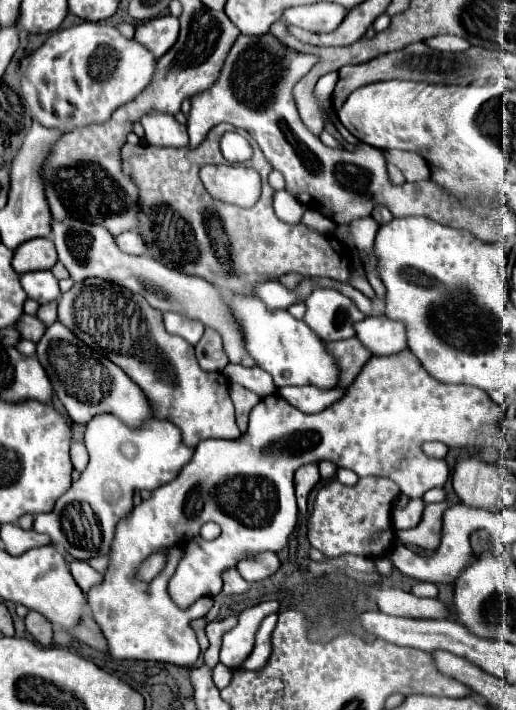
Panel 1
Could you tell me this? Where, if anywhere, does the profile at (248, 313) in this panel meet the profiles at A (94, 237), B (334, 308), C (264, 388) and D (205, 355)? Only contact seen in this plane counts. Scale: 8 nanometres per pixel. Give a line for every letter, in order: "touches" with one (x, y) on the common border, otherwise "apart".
A: touches (240, 328)
B: touches (312, 331)
C: touches (269, 375)
D: apart

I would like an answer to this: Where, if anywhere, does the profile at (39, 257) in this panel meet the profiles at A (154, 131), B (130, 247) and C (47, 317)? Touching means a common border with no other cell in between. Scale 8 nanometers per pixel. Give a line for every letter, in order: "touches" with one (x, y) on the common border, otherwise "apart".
A: apart
B: apart
C: apart

